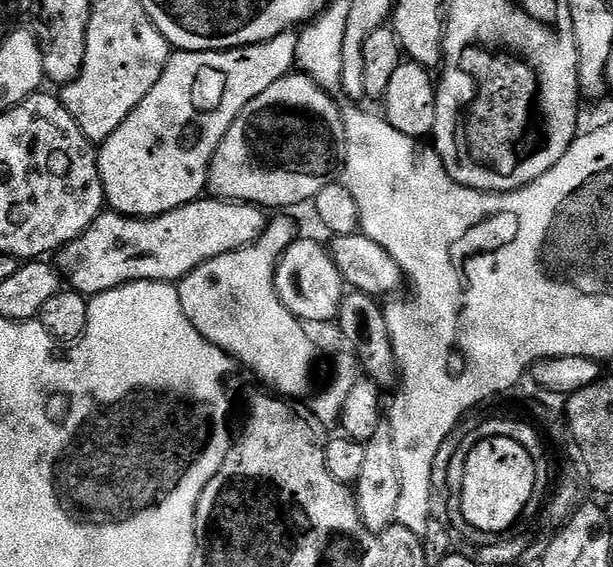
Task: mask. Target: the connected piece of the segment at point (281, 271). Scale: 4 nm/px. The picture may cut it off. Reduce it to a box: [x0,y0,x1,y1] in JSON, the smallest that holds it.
[276,238,346,325]

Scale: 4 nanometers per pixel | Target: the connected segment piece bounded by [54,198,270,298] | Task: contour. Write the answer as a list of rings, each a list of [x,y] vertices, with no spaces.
[[[201,198],[186,206],[163,212],[161,216],[121,216],[118,212],[105,210],[81,236],[74,238],[65,248],[55,253],[54,264],[61,277],[70,283],[71,291],[81,292],[89,298],[101,296],[134,280],[163,280],[179,282],[195,268],[218,258],[227,252],[239,252],[253,247],[256,239],[268,231],[269,213],[258,204],[241,204],[234,200]]]

